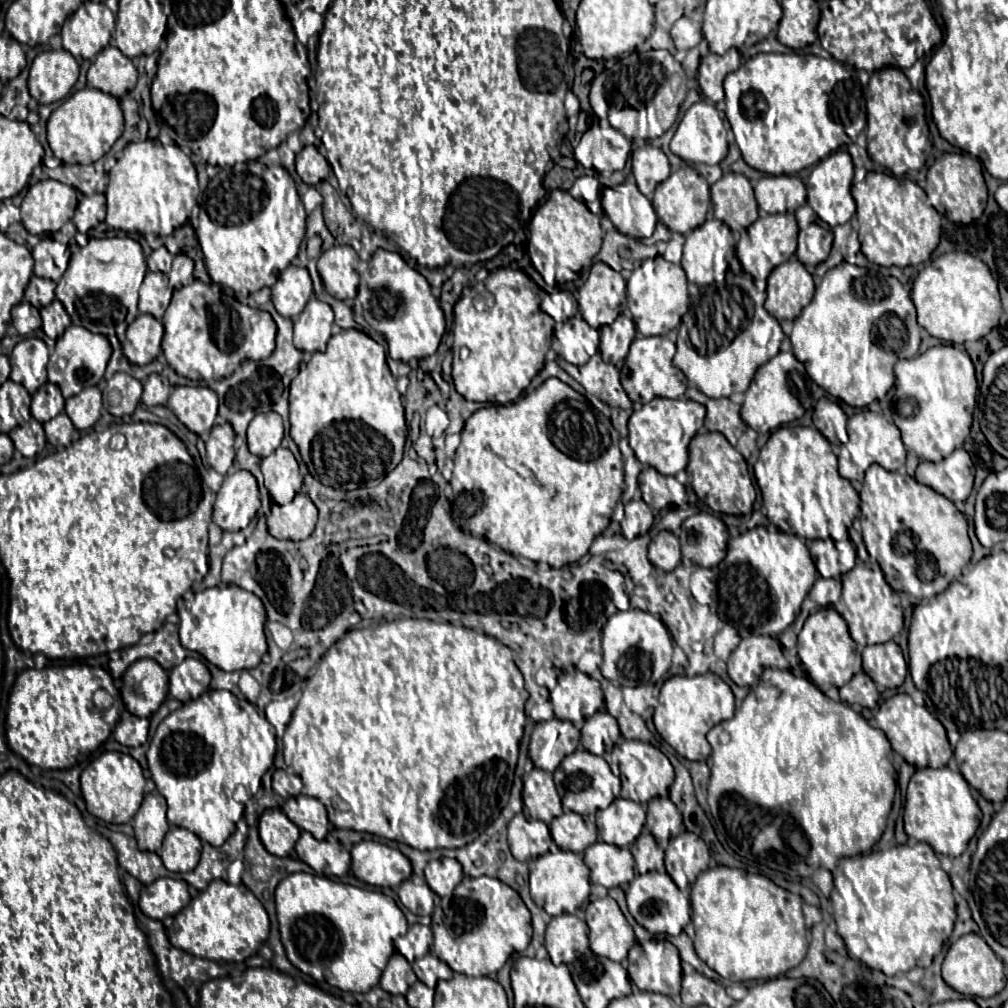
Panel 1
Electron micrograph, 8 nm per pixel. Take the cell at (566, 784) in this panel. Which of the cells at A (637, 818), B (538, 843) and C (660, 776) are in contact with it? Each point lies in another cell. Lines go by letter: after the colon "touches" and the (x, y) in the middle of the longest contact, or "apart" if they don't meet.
A: touches (608, 804)
B: apart
C: touches (615, 775)

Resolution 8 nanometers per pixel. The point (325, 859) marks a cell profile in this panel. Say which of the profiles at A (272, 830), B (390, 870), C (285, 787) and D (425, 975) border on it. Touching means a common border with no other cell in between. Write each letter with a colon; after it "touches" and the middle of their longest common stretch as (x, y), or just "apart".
A: touches (296, 841)
B: touches (350, 859)
C: apart
D: apart

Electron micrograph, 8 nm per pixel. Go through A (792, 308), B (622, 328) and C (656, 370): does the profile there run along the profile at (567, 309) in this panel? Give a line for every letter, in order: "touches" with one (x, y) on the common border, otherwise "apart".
A: apart
B: apart
C: apart

